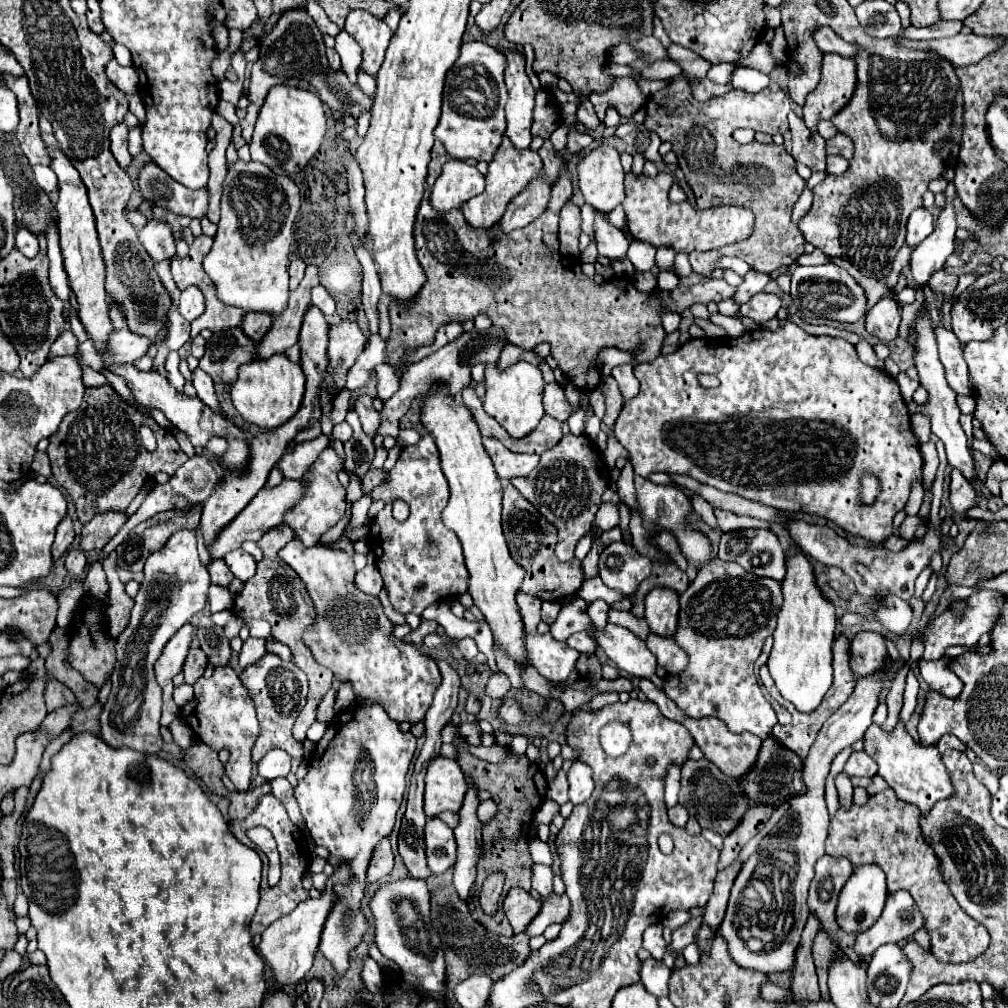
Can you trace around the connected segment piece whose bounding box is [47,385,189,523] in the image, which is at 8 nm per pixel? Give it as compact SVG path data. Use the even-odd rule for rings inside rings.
M103 385L103 387L87 389L81 407L73 413L65 415L59 429L49 437L47 455L51 459L53 477L57 479L59 485L63 485L69 491L71 499L75 501L81 523L89 523L89 519L93 519L93 515L99 515L105 511L121 511L123 513L127 509L127 505L135 499L135 495L141 491L143 483L153 479L153 475L157 471L165 471L171 477L189 459L181 451L175 437L157 437L159 453L157 451L149 453L141 445L141 437L135 437L139 427L145 421L147 421L147 415L143 415L141 411L137 411L135 407L125 403L111 386Z

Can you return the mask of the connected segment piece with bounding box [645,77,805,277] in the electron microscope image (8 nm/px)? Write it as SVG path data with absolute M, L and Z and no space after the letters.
M679 77L647 99L645 127L655 131L661 141L673 143L673 153L685 173L685 181L693 189L697 207L743 205L755 211L755 229L749 239L735 243L733 247L689 254L695 273L710 277L719 257L731 255L749 263L751 269L771 275L777 269L793 265L805 253L805 239L791 221L791 209L805 187L805 181L795 171L793 157L779 145L763 145L757 141L741 145L733 139L733 131L739 127L751 127L755 131L789 131L789 111L791 101L777 83L771 83L757 95L729 91L723 97L699 103L693 97L689 83Z

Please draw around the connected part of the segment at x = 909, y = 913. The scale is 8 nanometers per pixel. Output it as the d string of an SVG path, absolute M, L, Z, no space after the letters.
M907 891L889 893L881 917L869 927L869 931L857 935L855 951L861 957L869 957L877 947L885 943L899 943L921 927L923 919L913 897Z

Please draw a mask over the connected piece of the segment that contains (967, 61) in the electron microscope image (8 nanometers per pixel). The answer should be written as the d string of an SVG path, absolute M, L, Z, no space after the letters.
M959 33L955 37L947 39L931 39L931 41L909 41L901 39L905 47L913 49L931 49L937 51L937 55L949 59L955 67L979 63L985 55L991 55L999 51L1005 45L1003 37L987 37L987 35L975 35L975 33Z

